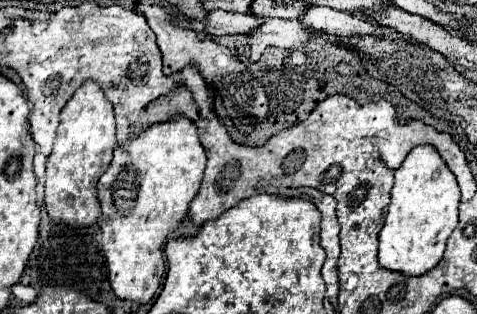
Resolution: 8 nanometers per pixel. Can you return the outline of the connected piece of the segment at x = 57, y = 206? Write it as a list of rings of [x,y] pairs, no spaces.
[[[93,81],[83,83],[73,99],[61,111],[61,125],[57,129],[53,151],[47,159],[47,175],[45,175],[45,209],[53,223],[63,223],[71,227],[91,227],[101,217],[101,207],[97,201],[97,179],[107,171],[113,151],[115,151],[115,117],[113,107],[105,99],[101,87]]]

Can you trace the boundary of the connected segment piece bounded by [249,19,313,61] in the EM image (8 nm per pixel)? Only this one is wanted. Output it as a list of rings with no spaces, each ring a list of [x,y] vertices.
[[[263,19],[261,27],[253,31],[249,37],[251,45],[251,61],[259,61],[265,47],[281,47],[295,49],[305,45],[313,31],[301,27],[299,19]]]

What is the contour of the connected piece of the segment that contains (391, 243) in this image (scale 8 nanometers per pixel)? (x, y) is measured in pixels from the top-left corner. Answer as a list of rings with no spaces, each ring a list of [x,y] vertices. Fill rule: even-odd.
[[[431,145],[415,147],[395,171],[395,185],[385,225],[379,233],[379,265],[389,271],[419,277],[431,271],[445,253],[445,241],[457,227],[459,185]]]

